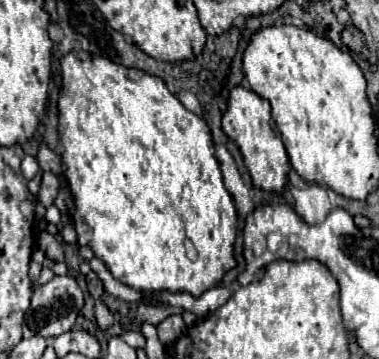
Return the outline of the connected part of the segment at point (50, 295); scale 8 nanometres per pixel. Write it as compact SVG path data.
M54 277L50 283L46 285L38 285L34 289L32 295L32 303L30 309L24 315L24 323L28 325L32 335L42 335L46 339L54 339L58 335L62 335L64 331L70 331L76 323L76 317L80 315L84 307L84 293L80 289L80 285L76 283L74 277Z

